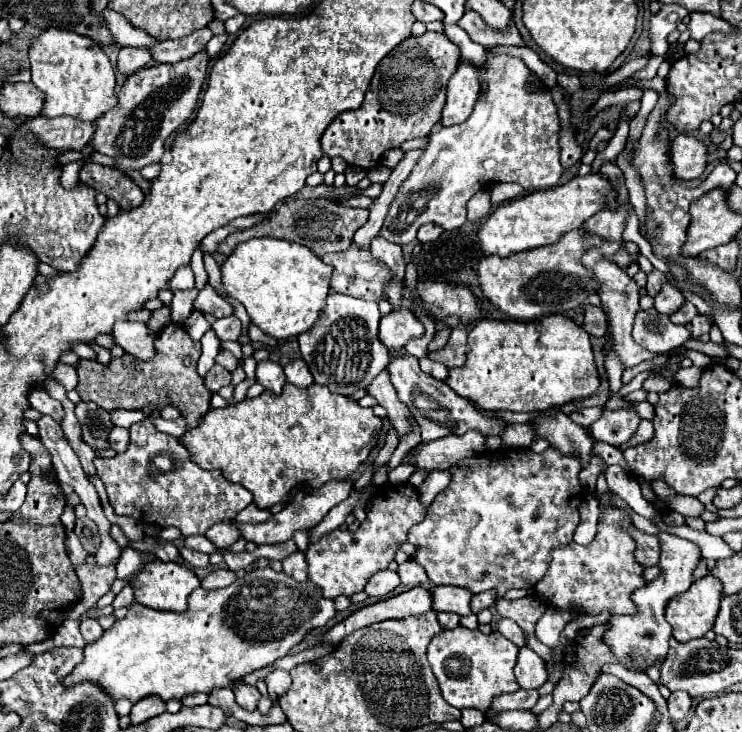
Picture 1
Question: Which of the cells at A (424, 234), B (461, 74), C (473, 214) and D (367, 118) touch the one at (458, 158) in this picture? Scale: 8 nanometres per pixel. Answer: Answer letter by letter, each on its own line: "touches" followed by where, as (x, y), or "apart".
A: touches (425, 224)
B: touches (472, 109)
C: touches (470, 198)
D: touches (432, 129)

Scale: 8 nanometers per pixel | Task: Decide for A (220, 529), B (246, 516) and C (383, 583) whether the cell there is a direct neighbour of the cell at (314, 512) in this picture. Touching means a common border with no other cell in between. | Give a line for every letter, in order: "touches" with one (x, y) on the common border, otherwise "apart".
A: touches (236, 526)
B: touches (253, 523)
C: apart

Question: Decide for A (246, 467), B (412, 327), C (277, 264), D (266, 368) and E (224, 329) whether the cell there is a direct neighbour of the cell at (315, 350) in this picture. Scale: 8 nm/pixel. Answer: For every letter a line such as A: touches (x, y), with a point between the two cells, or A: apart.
A: touches (331, 390)
B: touches (378, 337)
C: touches (317, 318)
D: apart
E: apart

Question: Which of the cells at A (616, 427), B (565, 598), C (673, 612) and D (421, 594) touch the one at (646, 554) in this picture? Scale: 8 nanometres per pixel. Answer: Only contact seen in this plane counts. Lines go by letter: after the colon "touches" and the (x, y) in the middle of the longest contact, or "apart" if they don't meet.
A: apart
B: touches (634, 542)
C: apart
D: apart

